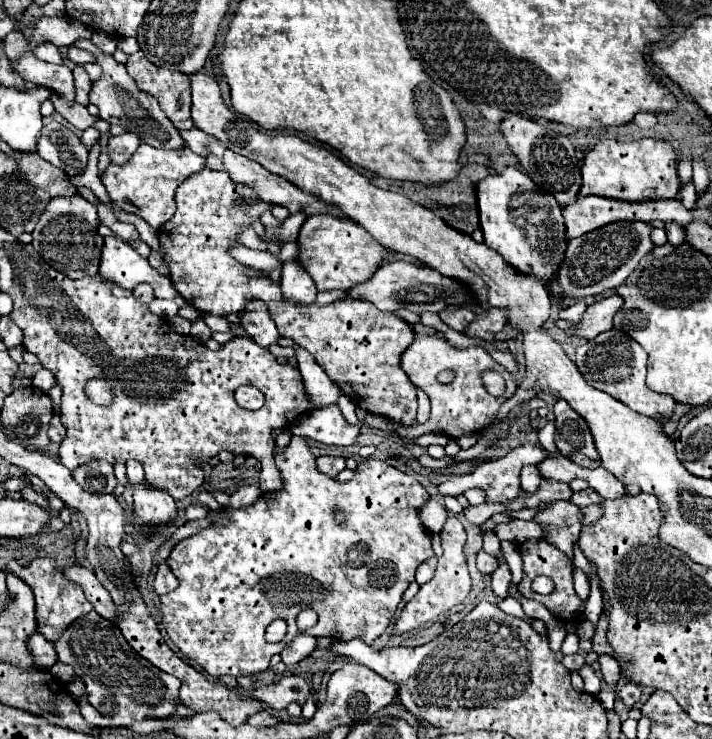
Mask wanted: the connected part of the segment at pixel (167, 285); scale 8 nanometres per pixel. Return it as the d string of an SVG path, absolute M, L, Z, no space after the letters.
M106 237L100 259L100 275L122 289L134 289L138 283L150 283L156 297L172 299L178 307L186 305L182 295L174 291L170 279L160 275L146 257L120 237Z

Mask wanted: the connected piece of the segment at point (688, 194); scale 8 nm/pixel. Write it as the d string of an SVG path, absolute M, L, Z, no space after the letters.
M682 183L680 185L680 197L682 197L682 205L686 205L686 209L694 209L694 201L696 201L694 183Z

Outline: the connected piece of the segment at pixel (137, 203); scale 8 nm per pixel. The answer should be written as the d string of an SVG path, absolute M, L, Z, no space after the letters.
M142 143L138 151L130 157L122 167L108 165L102 173L102 183L110 195L110 199L128 213L142 217L150 227L160 229L176 211L174 191L176 187L190 175L202 171L206 167L206 157L194 153L190 147L182 149L156 149L152 145Z

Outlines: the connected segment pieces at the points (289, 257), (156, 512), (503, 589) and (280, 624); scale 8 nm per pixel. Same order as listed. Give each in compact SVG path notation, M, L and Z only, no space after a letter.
M296 241L285 243L281 247L280 253L277 255L277 259L284 262L293 261L298 255L298 246Z
M146 481L134 483L136 525L162 525L176 517L176 503L164 489L156 489Z
M500 561L500 567L492 573L492 591L496 597L506 599L508 597L508 585L510 585L510 569L506 561Z
M277 619L267 627L265 637L268 642L279 642L286 633L286 622L284 620Z

